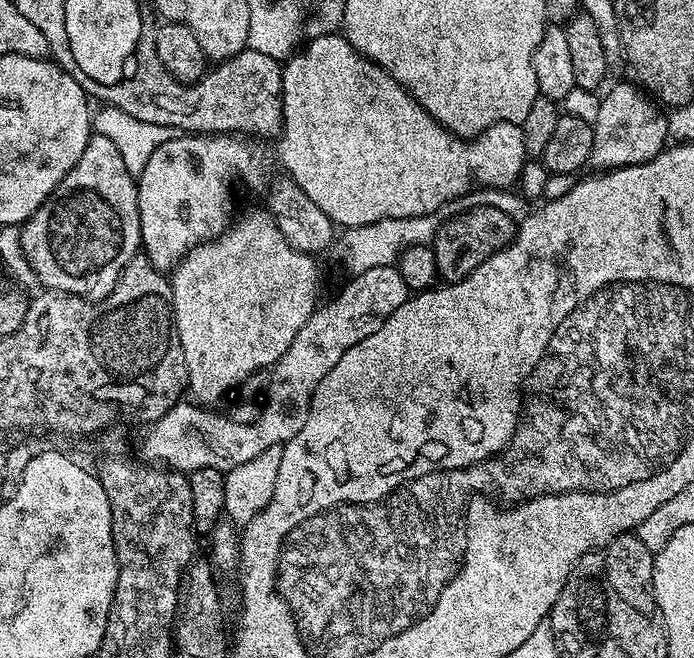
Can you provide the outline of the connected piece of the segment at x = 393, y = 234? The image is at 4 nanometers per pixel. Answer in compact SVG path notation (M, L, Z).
M482 188L472 189L466 195L460 195L444 203L438 212L431 212L428 215L418 215L414 218L392 218L380 219L378 222L368 223L366 226L343 229L342 235L338 238L338 246L342 248L342 258L345 264L354 274L365 272L374 266L393 265L400 253L410 247L410 245L429 245L435 239L436 232L445 219L455 216L459 212L474 209L478 206L490 205L495 209L502 210L512 219L517 219L523 215L523 197L512 190Z

